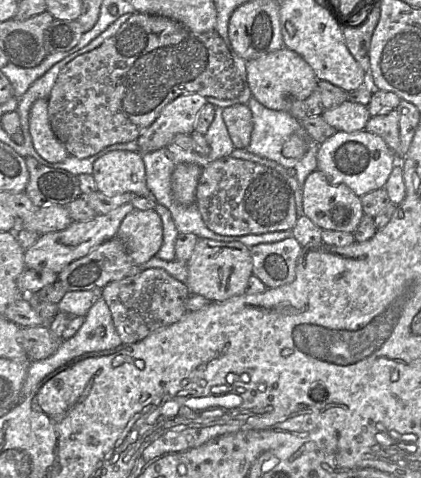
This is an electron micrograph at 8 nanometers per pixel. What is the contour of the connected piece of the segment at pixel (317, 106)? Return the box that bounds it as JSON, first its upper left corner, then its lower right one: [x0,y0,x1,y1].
[288,80,348,120]

